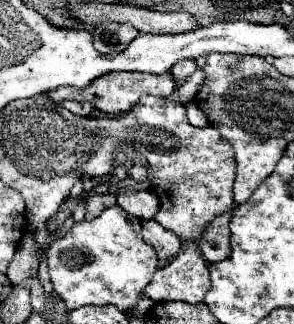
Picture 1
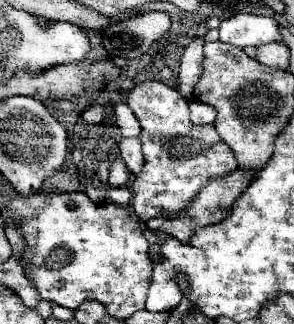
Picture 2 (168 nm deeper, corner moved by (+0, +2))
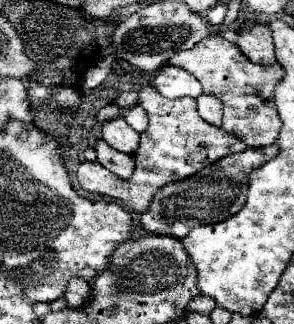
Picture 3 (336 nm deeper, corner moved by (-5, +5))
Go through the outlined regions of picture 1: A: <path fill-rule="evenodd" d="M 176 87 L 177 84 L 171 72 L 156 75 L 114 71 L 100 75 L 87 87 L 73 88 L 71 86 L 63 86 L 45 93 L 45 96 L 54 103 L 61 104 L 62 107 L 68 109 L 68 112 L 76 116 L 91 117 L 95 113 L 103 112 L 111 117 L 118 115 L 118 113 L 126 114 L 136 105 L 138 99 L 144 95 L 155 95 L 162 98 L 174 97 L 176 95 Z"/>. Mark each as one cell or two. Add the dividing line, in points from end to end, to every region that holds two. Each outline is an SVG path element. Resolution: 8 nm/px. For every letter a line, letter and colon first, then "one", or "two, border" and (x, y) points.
A: two, border (60, 103), (69, 99), (87, 101), (96, 112)

